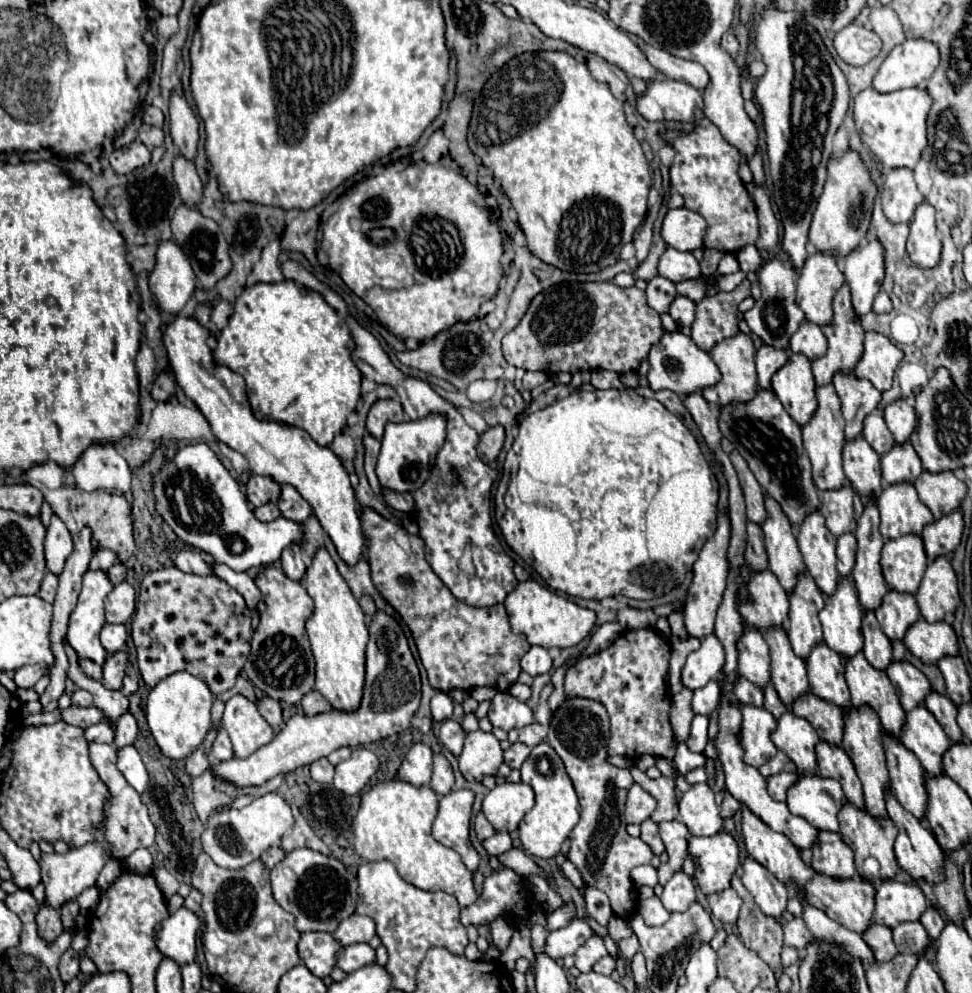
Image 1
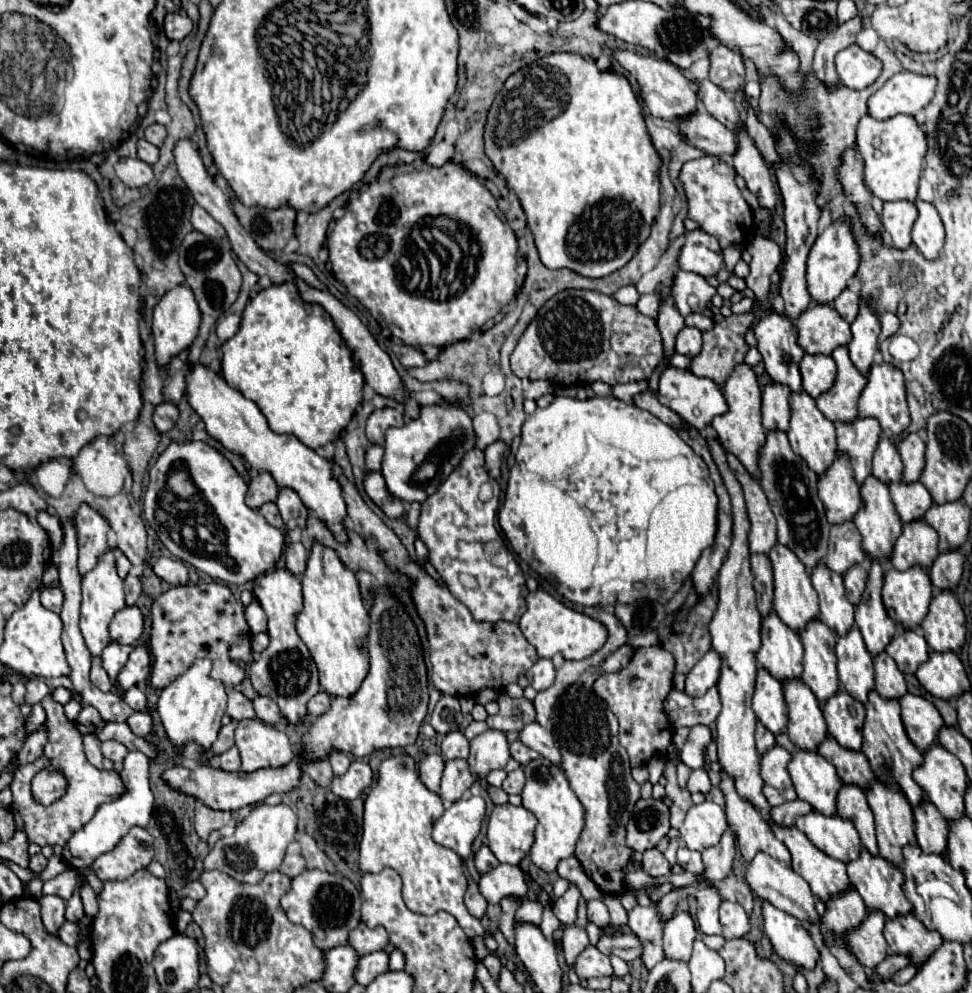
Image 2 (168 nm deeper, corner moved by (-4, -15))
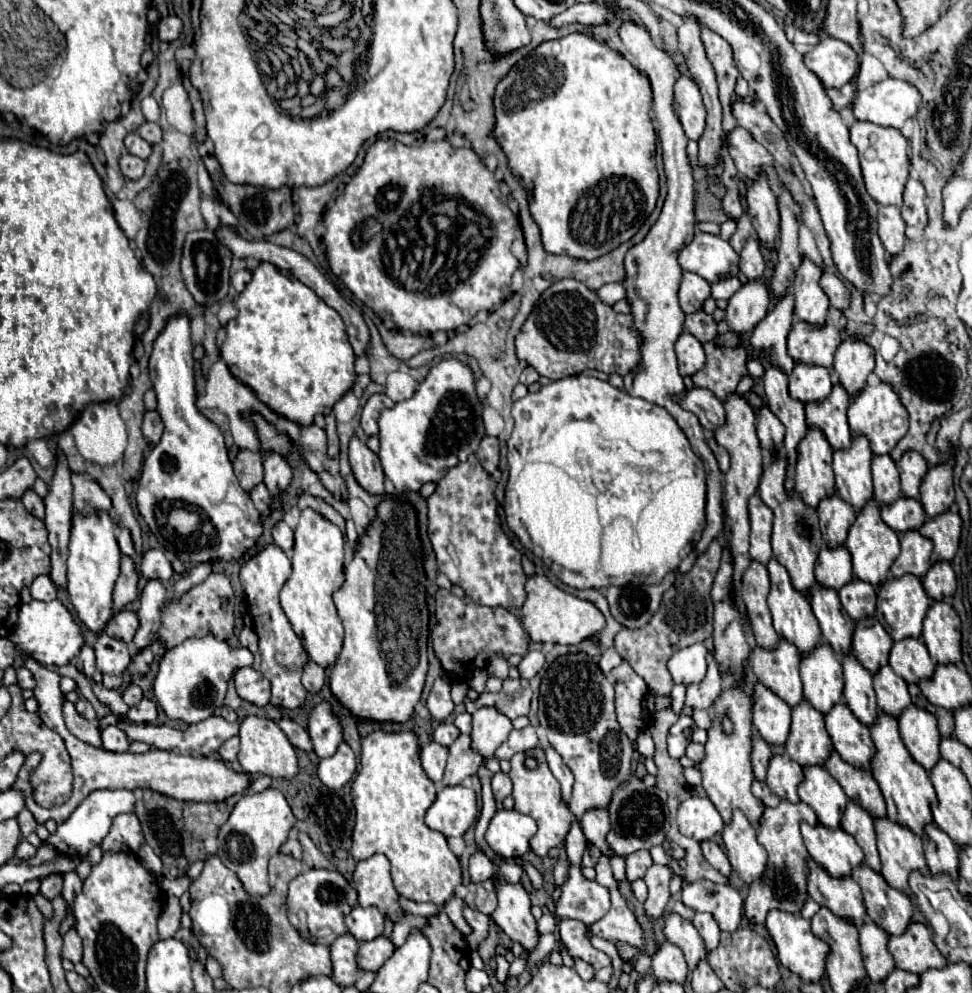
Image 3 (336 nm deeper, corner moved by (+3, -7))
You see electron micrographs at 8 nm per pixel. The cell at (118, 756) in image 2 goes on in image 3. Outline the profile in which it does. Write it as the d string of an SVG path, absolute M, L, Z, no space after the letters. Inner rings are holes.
M108 725L102 731L102 741L104 741L104 749L108 751L128 751L128 745L130 745L130 739L126 737L126 733L116 725Z

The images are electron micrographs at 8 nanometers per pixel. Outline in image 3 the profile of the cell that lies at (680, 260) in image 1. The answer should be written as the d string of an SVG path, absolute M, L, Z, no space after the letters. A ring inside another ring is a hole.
M684 271L682 283L680 283L680 307L684 313L694 313L698 309L702 309L702 303L710 297L710 283L700 279L694 273Z

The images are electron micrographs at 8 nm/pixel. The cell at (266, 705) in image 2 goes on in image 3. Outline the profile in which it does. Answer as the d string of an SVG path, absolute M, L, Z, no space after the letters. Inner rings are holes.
M252 667L238 669L234 673L234 685L236 685L236 693L244 701L250 701L258 707L268 705L268 701L270 701L270 683L264 675L260 675L260 671L256 671Z

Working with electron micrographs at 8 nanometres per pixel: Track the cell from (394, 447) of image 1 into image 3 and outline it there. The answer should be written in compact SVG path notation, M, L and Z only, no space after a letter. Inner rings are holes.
M442 359L438 365L434 365L426 379L418 385L418 391L406 399L396 403L392 409L384 409L378 425L380 425L380 461L386 477L394 483L398 493L408 493L408 491L420 491L424 483L430 481L440 481L448 469L456 467L458 463L466 461L472 453L476 453L484 433L484 423L482 423L482 409L484 409L484 399L476 395L476 379L472 369L458 361L458 359Z

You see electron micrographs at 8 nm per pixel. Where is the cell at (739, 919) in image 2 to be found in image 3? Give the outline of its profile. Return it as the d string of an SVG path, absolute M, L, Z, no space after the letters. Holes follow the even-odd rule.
M698 879L682 889L682 903L692 911L714 915L720 931L736 931L742 921L744 901L728 883Z

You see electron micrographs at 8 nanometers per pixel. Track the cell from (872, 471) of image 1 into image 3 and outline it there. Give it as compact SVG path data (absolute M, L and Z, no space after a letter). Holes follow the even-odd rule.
M870 501L856 517L856 523L850 527L848 539L846 539L846 549L852 555L852 573L856 579L870 583L878 587L888 579L890 565L896 561L900 553L900 543L898 535L880 519L880 507L876 501Z

